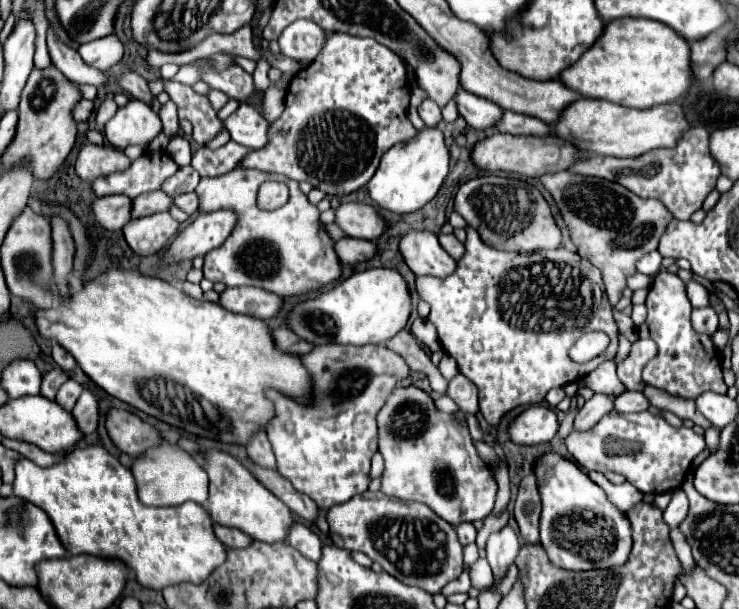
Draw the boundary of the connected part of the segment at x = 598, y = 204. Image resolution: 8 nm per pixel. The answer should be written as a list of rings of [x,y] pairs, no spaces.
[[[564,170],[546,174],[540,180],[554,196],[578,254],[602,272],[608,300],[616,306],[622,296],[620,292],[626,286],[626,278],[636,272],[636,260],[658,248],[658,240],[674,216],[670,216],[670,210],[660,200],[640,198],[628,188],[602,178],[590,178]]]

